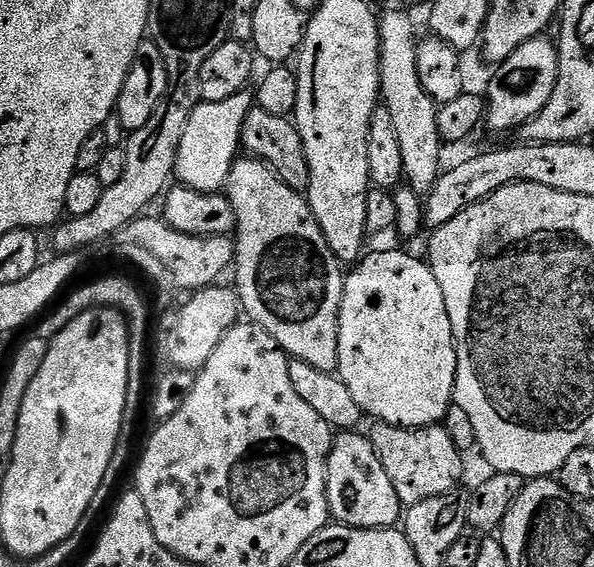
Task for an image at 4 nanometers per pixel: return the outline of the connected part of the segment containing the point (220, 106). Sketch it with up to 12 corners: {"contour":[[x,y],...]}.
{"contour":[[247,89],[199,102],[184,125],[177,182],[200,193],[225,188],[240,155]]}

